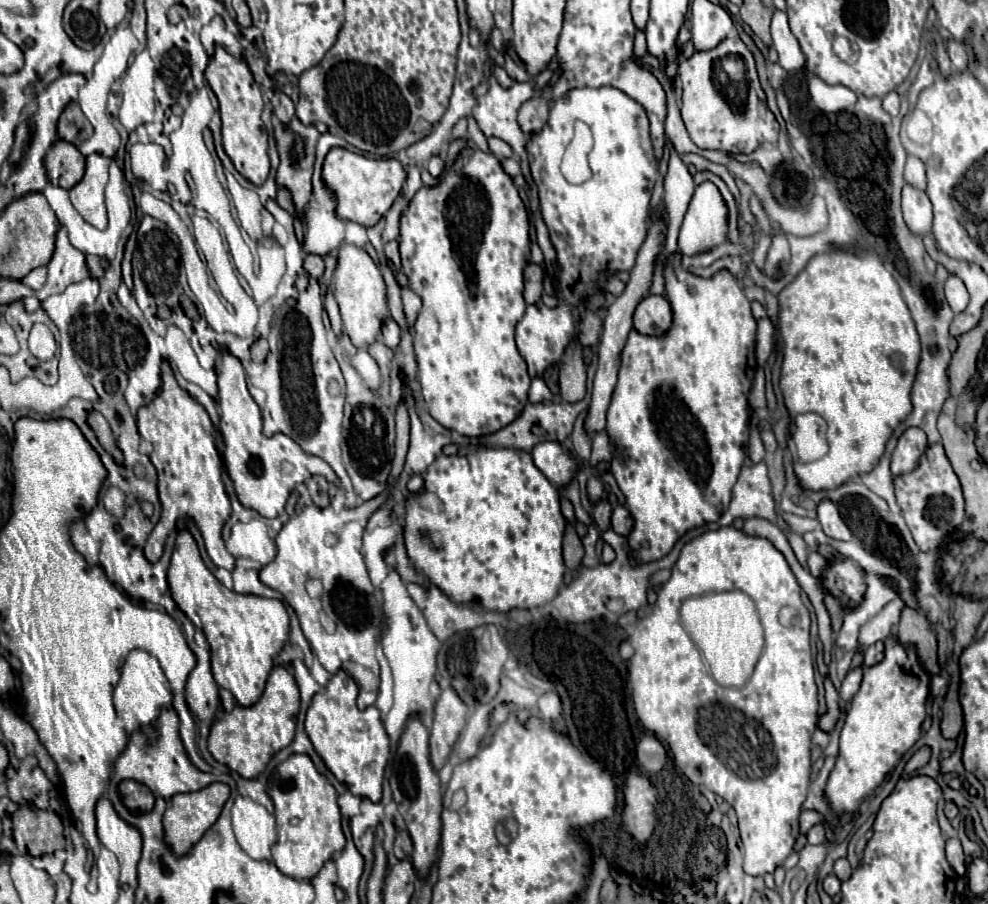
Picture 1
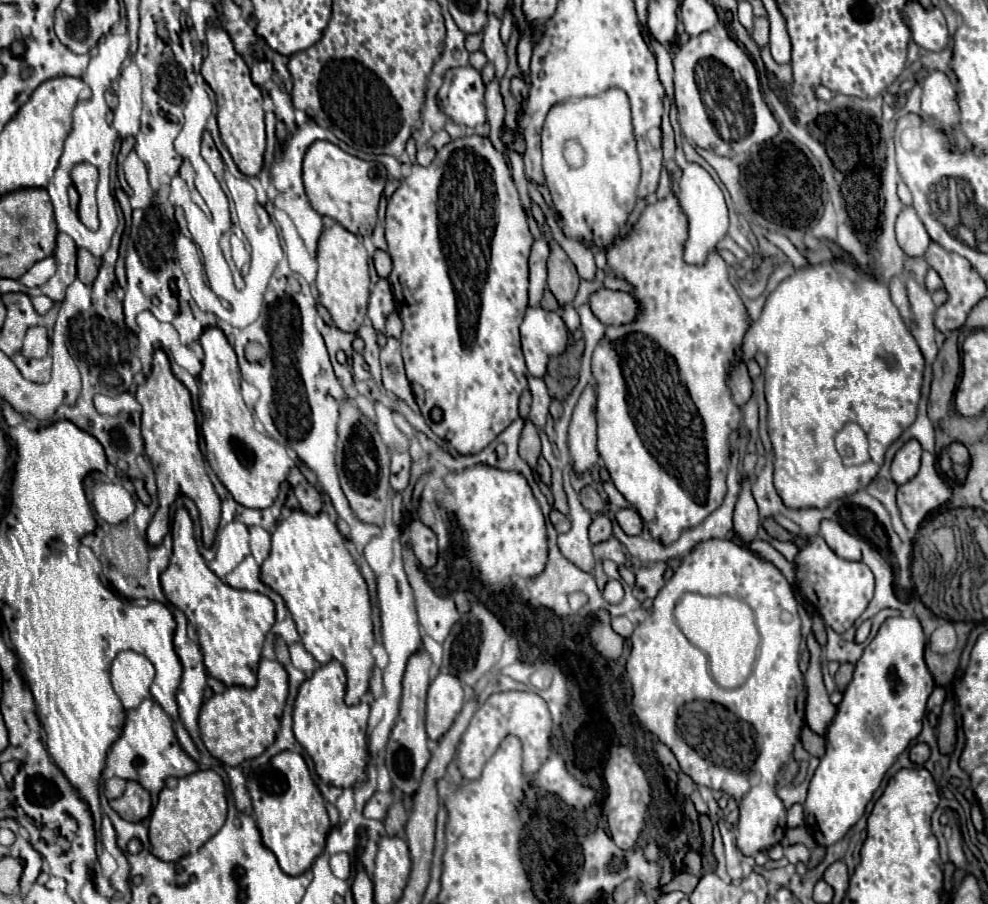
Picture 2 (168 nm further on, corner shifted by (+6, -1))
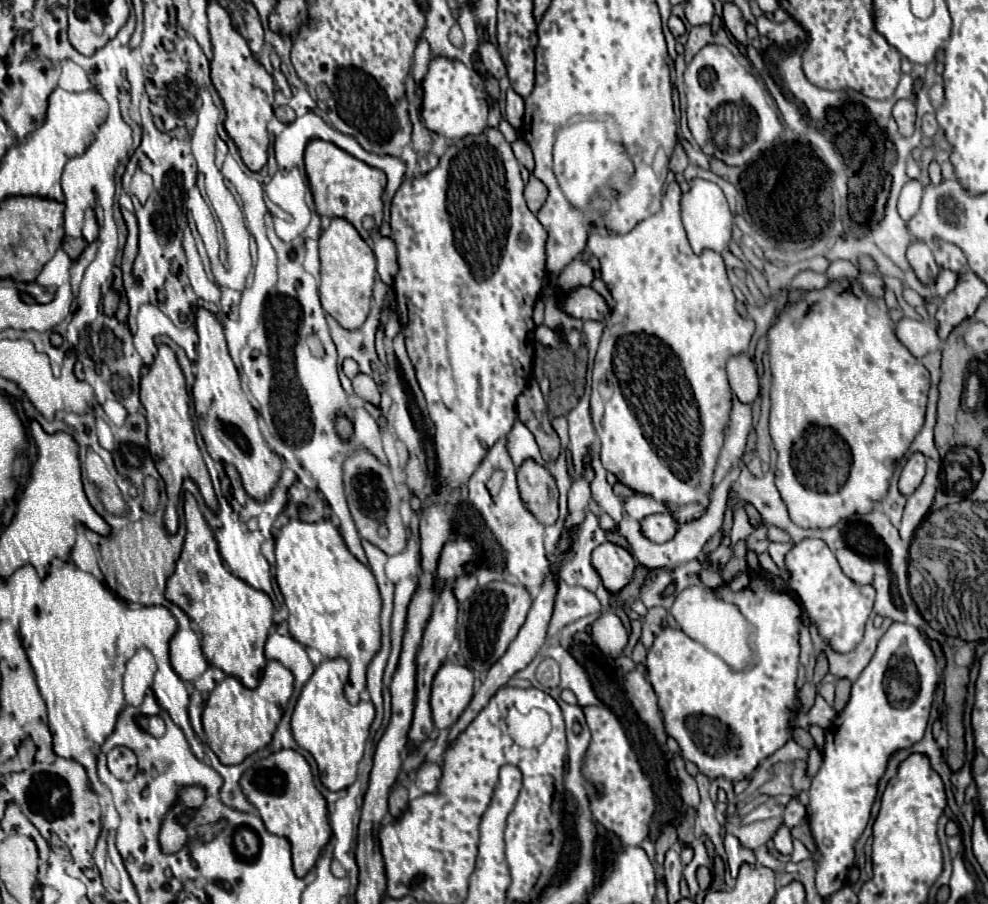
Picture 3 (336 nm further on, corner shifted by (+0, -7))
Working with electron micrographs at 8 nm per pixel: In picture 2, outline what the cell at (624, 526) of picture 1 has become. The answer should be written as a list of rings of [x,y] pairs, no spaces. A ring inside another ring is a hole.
[[[623,508],[623,510],[619,510],[619,512],[615,514],[615,520],[617,520],[617,524],[621,526],[621,530],[623,530],[625,534],[629,534],[629,536],[633,536],[633,534],[643,534],[643,520],[641,520],[641,516],[639,516],[633,508]]]

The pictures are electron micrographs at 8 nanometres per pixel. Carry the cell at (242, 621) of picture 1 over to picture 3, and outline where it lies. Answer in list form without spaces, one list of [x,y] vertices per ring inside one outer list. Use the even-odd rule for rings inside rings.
[[[185,492],[185,520],[185,544],[177,568],[167,580],[165,596],[197,622],[203,634],[201,646],[207,660],[225,674],[237,676],[247,688],[255,688],[267,664],[263,646],[273,626],[273,604],[265,592],[251,588],[245,580],[239,580],[225,568],[217,540],[191,492]]]

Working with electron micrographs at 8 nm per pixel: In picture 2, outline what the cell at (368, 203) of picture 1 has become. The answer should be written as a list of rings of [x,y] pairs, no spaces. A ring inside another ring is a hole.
[[[313,142],[303,160],[303,182],[311,206],[321,216],[331,216],[357,236],[369,236],[377,222],[377,206],[387,182],[387,168],[381,162],[365,162],[343,152],[331,142]]]

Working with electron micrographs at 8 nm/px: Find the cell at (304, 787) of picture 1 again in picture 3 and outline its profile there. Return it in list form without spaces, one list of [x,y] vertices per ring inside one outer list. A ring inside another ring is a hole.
[[[277,750],[247,768],[239,780],[239,786],[247,800],[257,808],[265,828],[271,834],[285,836],[291,842],[291,850],[295,854],[293,870],[297,876],[305,876],[315,866],[331,838],[327,802],[313,784],[313,774],[307,760],[295,750]]]

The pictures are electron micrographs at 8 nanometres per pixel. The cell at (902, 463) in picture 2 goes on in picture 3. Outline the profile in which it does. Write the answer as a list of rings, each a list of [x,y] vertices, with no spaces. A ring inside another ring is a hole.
[[[917,452],[907,460],[907,464],[899,476],[899,492],[903,496],[909,496],[911,492],[915,492],[919,488],[923,476],[925,476],[925,456]]]

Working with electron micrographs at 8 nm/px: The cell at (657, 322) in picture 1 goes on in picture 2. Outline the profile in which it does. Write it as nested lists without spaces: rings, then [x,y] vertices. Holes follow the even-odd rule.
[[[609,288],[597,290],[589,298],[593,314],[603,322],[603,324],[629,324],[635,322],[637,316],[641,314],[641,306],[637,298],[629,292],[615,292]]]

